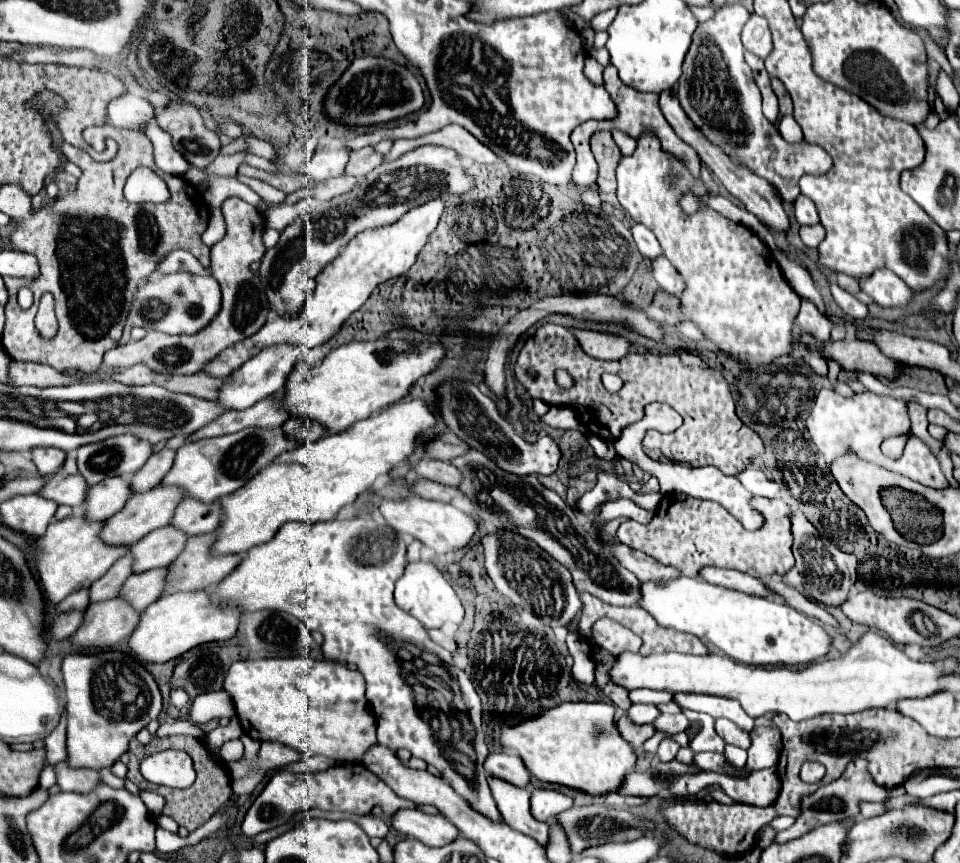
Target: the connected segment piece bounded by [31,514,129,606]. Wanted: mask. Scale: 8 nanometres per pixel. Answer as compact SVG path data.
M75 514L61 522L53 520L47 528L47 534L35 540L35 544L31 546L31 556L35 560L35 568L39 574L39 586L43 590L43 598L47 606L57 606L69 594L89 588L95 580L99 580L109 570L109 566L117 558L129 552L129 548L105 546L99 540L101 528L103 528L103 522L87 522L79 514Z

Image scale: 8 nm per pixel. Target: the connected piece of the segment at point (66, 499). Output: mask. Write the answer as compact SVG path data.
M57 472L55 476L51 476L51 480L47 480L45 486L41 488L41 496L45 496L47 500L57 502L59 506L67 504L73 508L79 508L83 504L85 500L83 492L85 490L83 490L81 474L69 476L65 472Z

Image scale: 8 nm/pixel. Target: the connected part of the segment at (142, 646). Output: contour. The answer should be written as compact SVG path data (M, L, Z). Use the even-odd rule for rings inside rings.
M209 590L201 592L177 592L155 600L145 612L141 612L137 628L125 640L127 652L141 664L163 664L179 658L187 650L205 642L223 642L235 636L241 612L231 606L217 608L209 600Z

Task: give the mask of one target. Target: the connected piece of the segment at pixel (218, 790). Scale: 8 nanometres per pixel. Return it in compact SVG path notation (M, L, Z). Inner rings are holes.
M191 736L153 738L151 744L147 744L147 746L143 746L141 742L137 742L137 738L133 738L133 740L129 742L129 750L121 756L121 762L129 768L127 778L129 778L135 786L139 786L141 790L151 790L151 792L161 794L161 796L165 798L163 814L165 814L165 816L171 816L179 826L187 828L189 832L197 830L203 822L207 822L207 820L233 796L233 792L231 792L231 778L229 778L227 768L211 756L209 748L207 748L201 740L191 738ZM161 750L183 750L183 752L187 752L187 754L191 756L193 766L195 766L195 772L197 772L197 780L193 782L193 786L189 786L189 788L185 788L185 790L177 790L177 788L167 788L167 786L151 784L151 782L147 782L147 780L141 776L139 764L143 762L143 758L147 758L147 756L151 756L151 754L155 754L155 752L161 752Z

